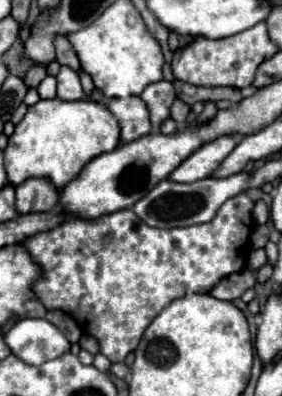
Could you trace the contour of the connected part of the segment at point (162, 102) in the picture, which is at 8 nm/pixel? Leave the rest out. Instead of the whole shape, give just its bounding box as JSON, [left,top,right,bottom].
[140,81,176,133]

